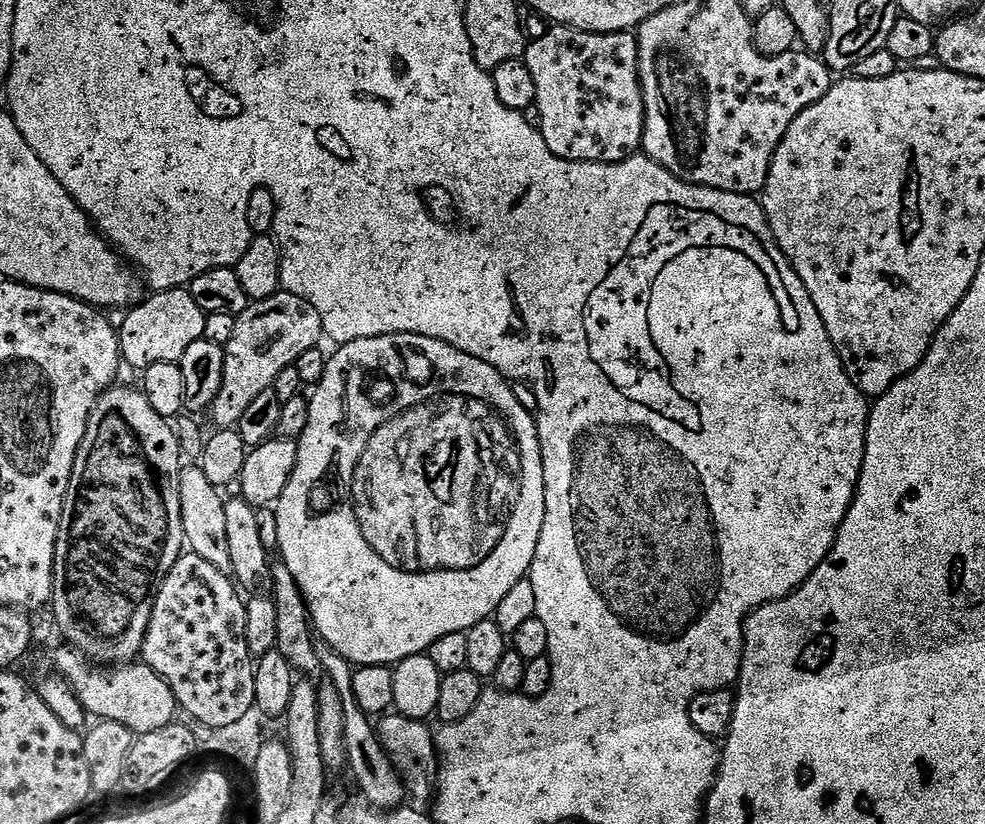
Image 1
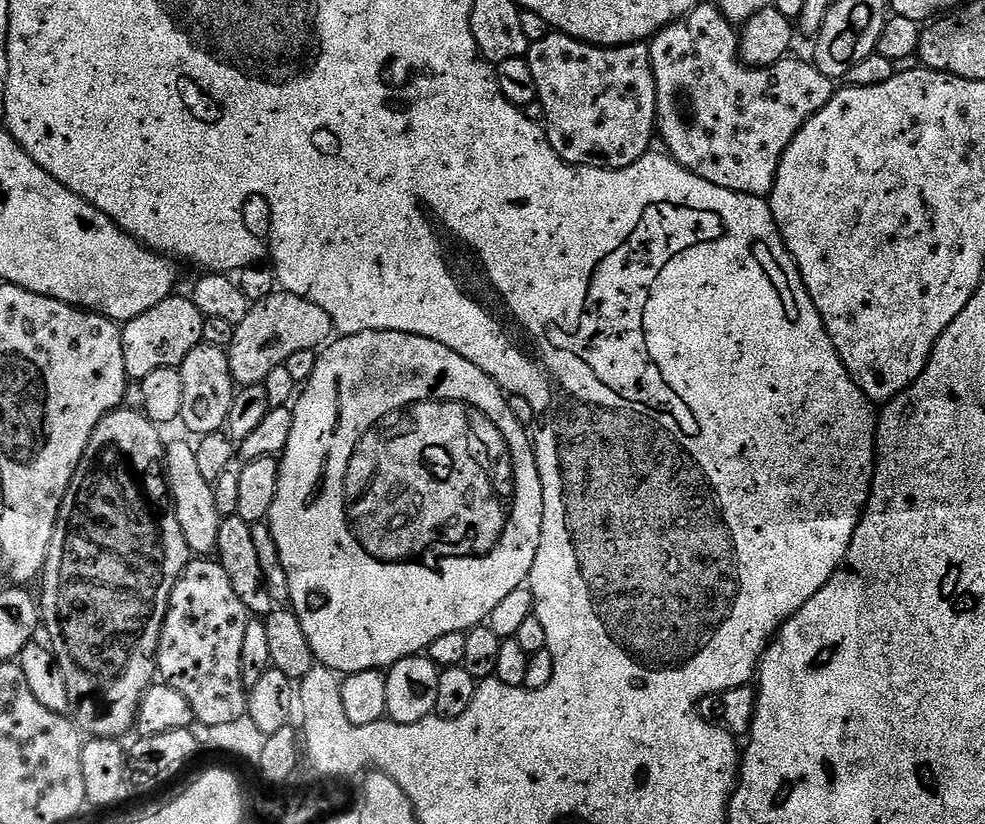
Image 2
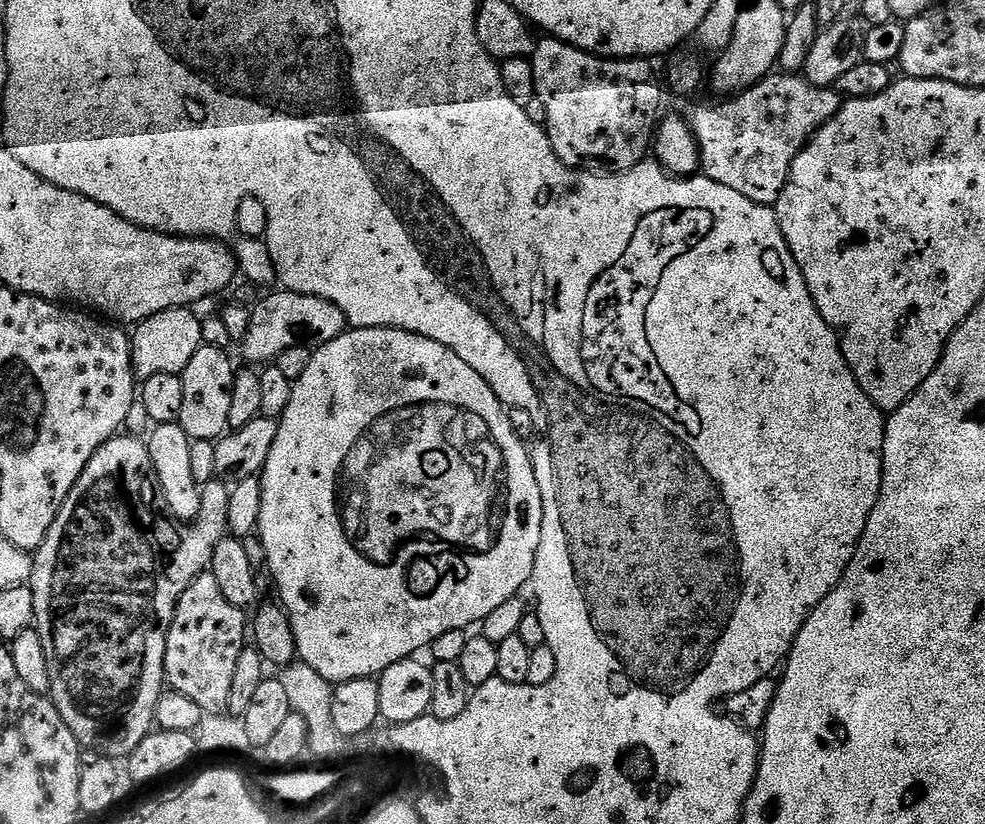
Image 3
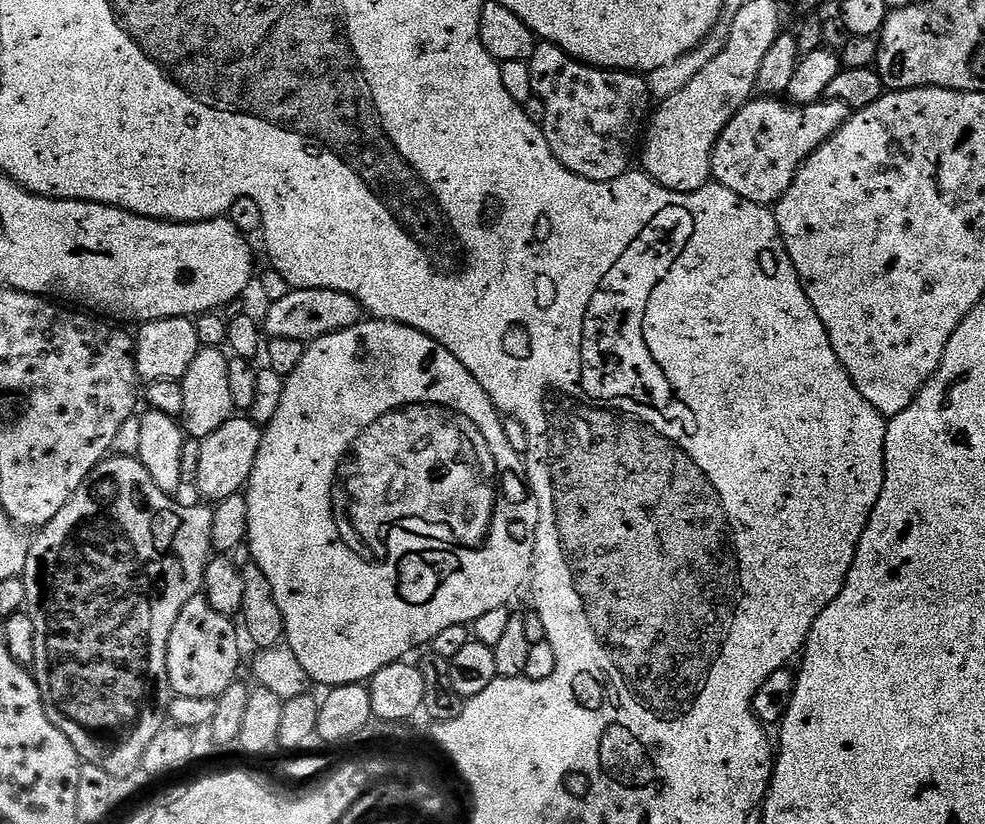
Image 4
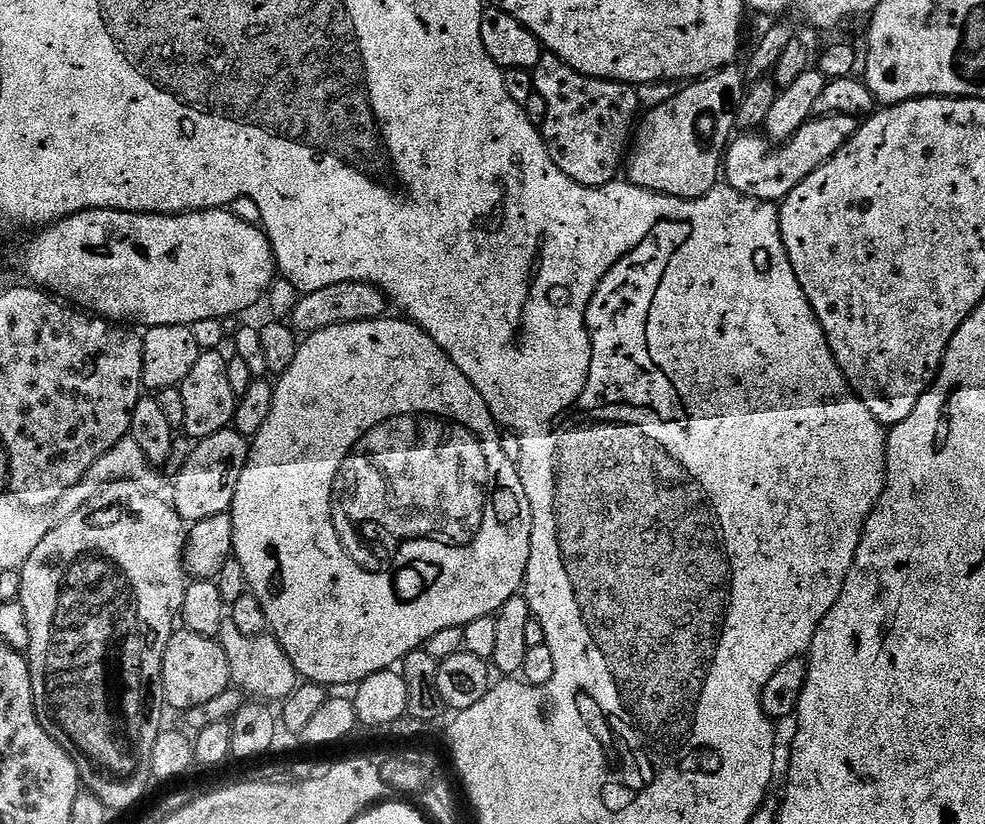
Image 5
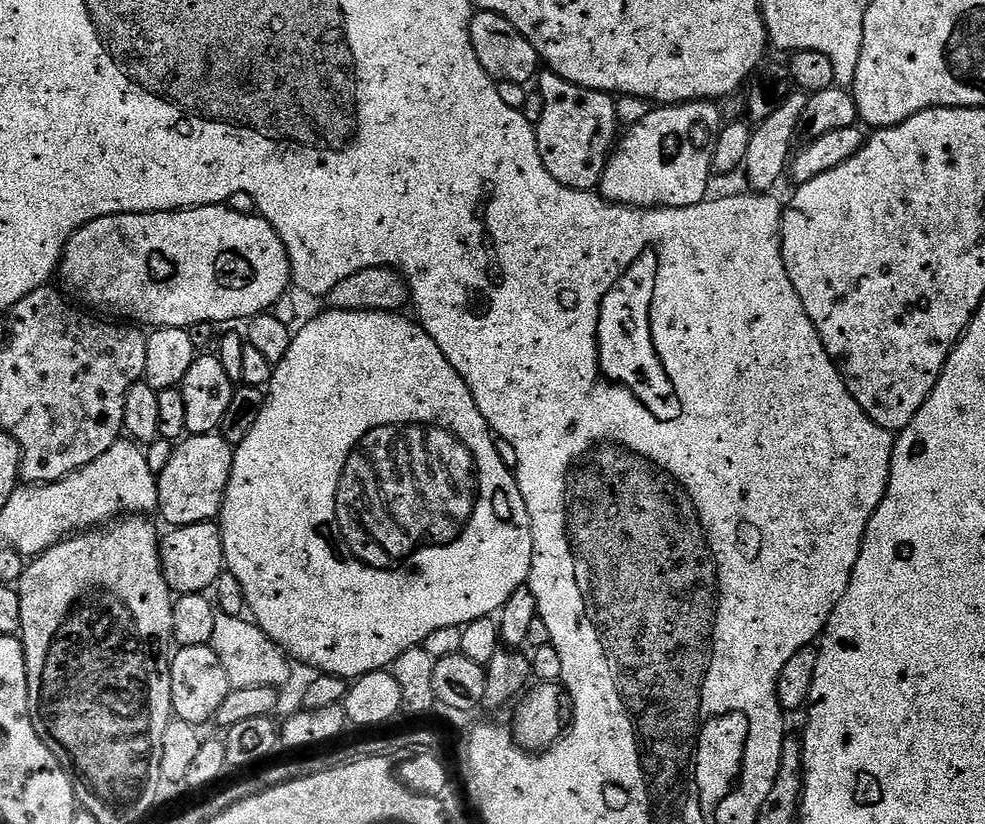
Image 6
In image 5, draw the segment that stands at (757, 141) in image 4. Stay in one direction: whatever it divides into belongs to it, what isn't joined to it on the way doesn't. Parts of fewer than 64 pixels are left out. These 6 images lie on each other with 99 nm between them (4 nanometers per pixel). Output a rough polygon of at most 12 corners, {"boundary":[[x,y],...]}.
{"boundary":[[818,116],[773,152],[737,135],[723,179],[746,198],[783,202],[854,138],[854,116]]}

